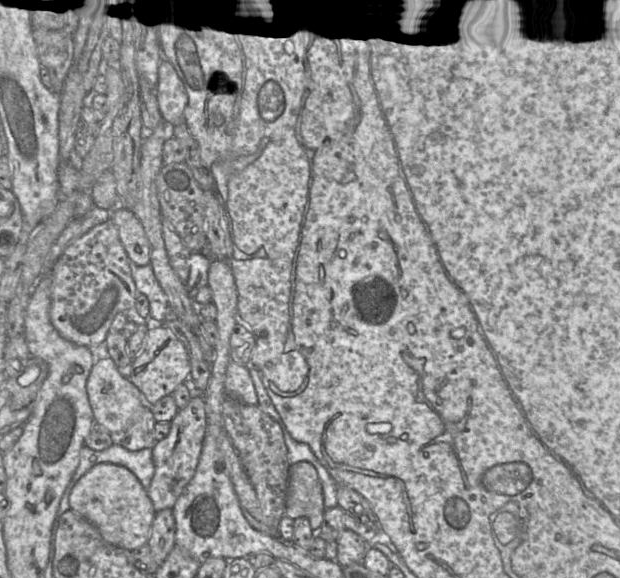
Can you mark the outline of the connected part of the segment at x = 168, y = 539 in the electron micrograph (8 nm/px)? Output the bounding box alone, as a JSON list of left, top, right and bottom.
[146,508,175,562]

